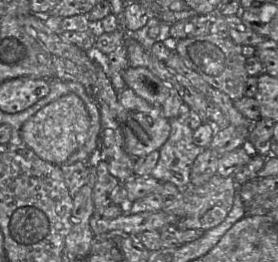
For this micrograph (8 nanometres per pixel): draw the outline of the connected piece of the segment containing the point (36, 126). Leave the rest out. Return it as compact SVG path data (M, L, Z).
M74 93L47 104L22 125L20 135L24 144L38 157L61 166L85 142L90 128L90 117L83 100Z

